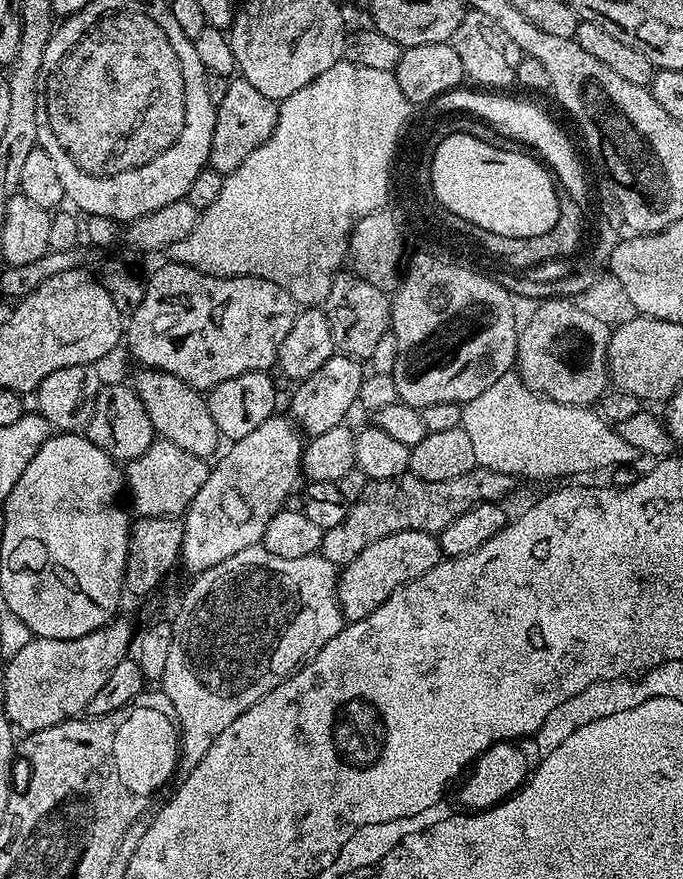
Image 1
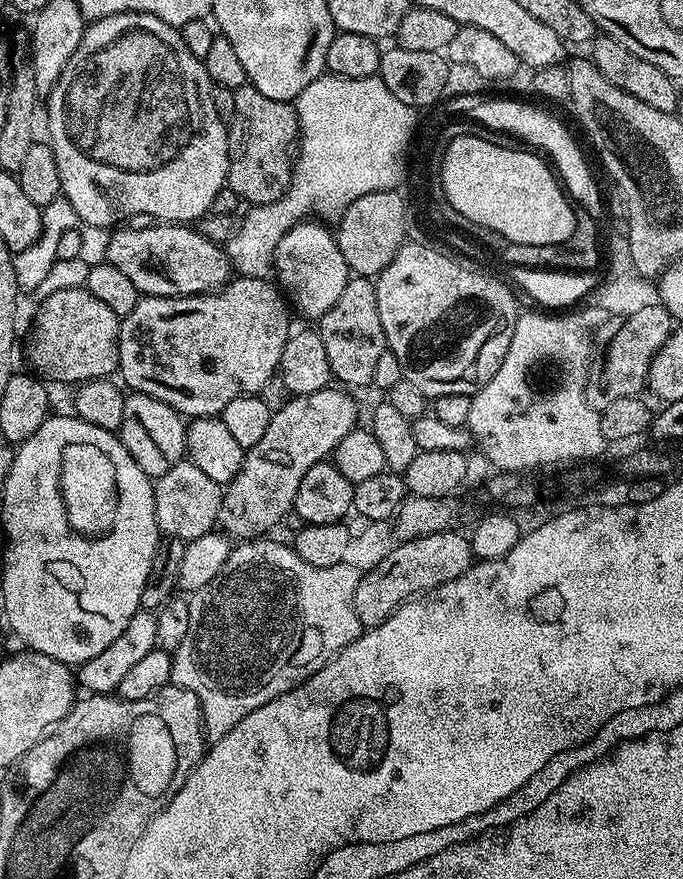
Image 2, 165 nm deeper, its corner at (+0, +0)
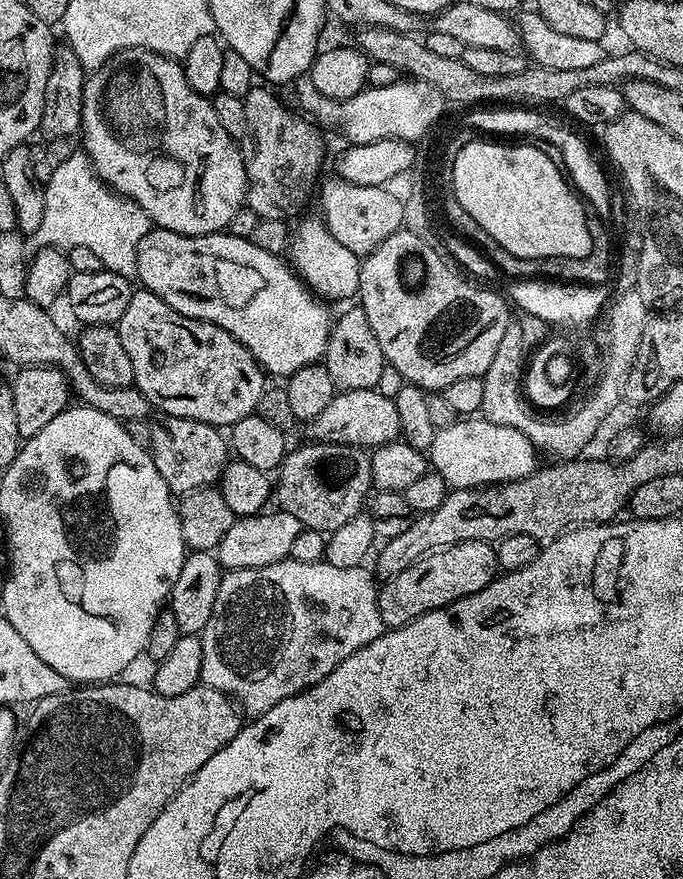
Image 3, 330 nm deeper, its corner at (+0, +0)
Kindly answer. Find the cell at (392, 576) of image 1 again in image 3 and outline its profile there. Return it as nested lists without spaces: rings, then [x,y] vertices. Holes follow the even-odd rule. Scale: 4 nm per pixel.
[[[471,540],[452,544],[449,548],[438,548],[406,566],[402,574],[394,574],[394,578],[379,585],[376,594],[378,614],[382,614],[385,629],[401,628],[430,610],[446,608],[463,596],[473,596],[495,580],[497,575],[496,550],[489,541]]]

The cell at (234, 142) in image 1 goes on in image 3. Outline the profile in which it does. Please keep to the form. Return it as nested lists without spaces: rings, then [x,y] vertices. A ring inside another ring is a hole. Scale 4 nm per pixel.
[[[253,86],[244,97],[246,106],[246,134],[240,141],[240,153],[246,166],[247,194],[246,206],[261,220],[290,220],[306,204],[314,192],[314,182],[324,158],[324,142],[319,132],[306,121],[292,114],[267,87]]]

